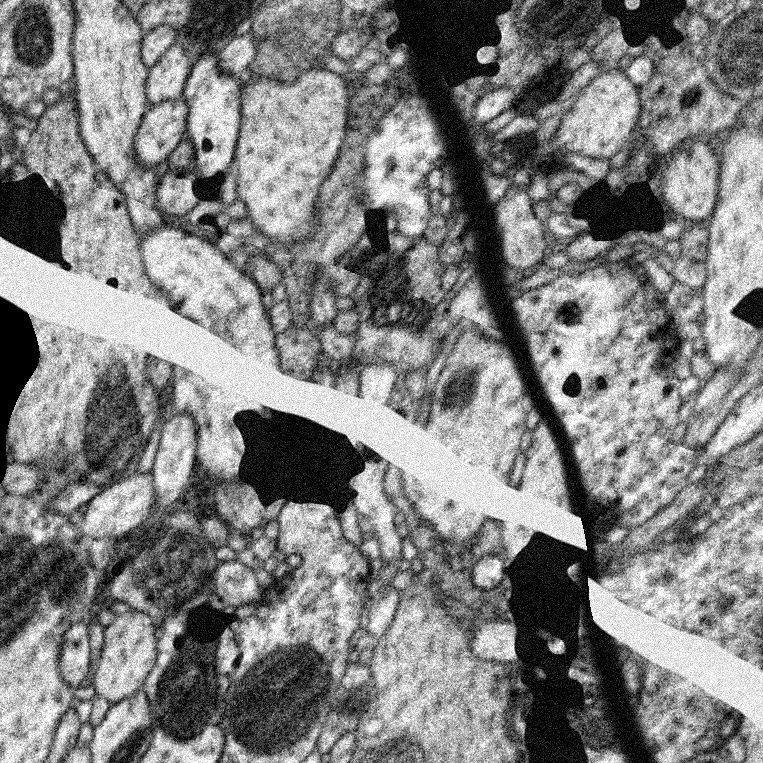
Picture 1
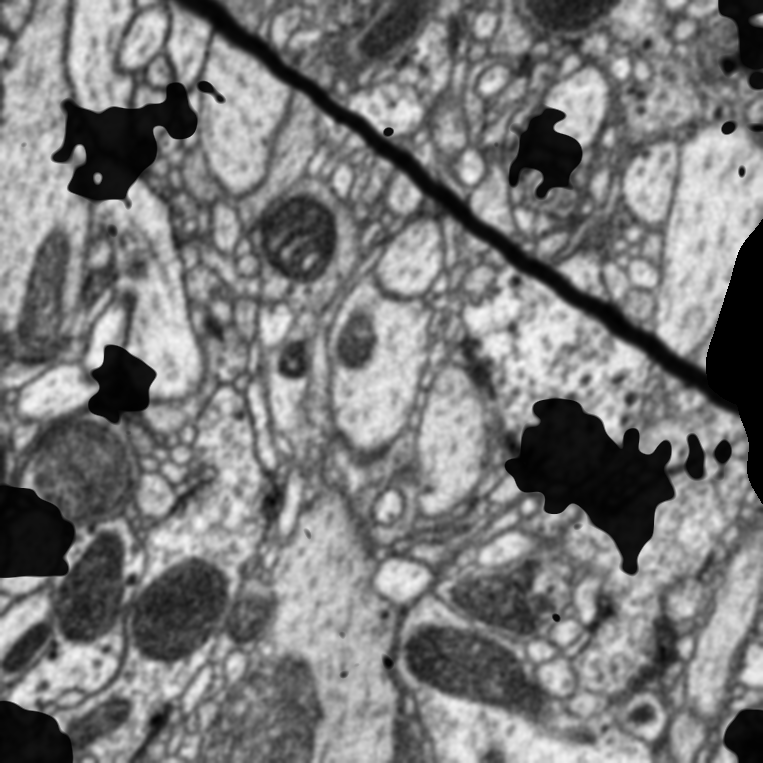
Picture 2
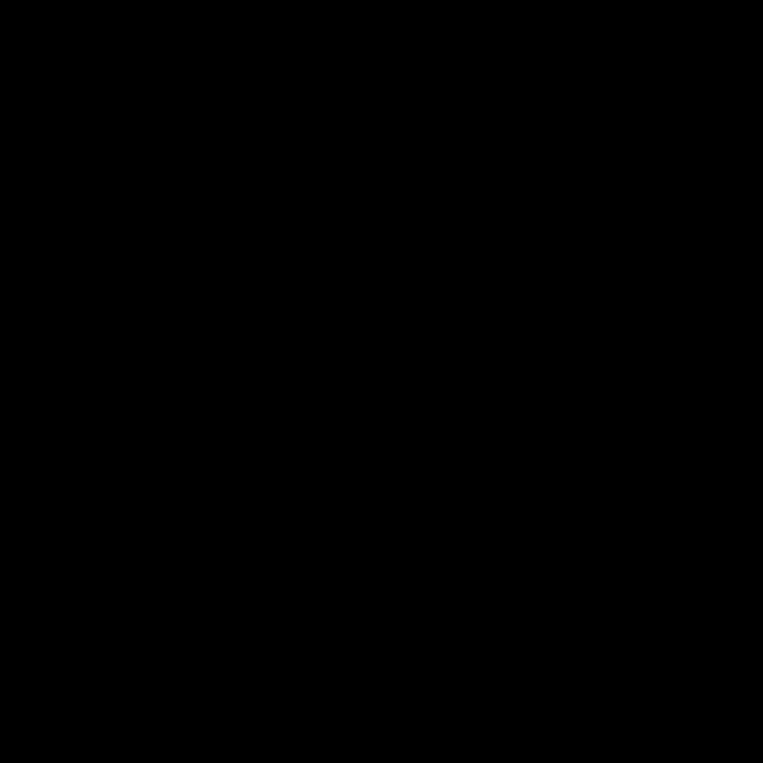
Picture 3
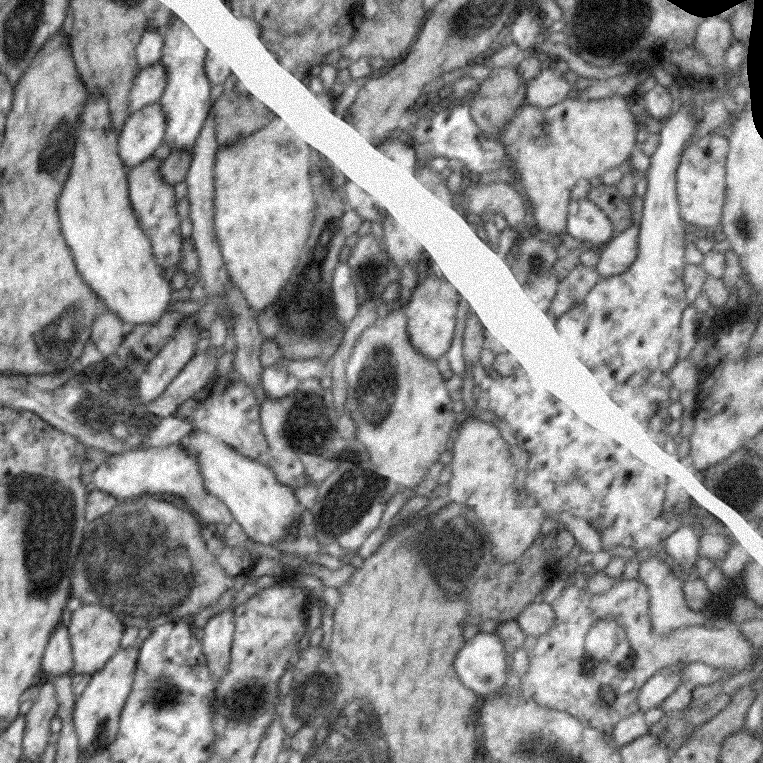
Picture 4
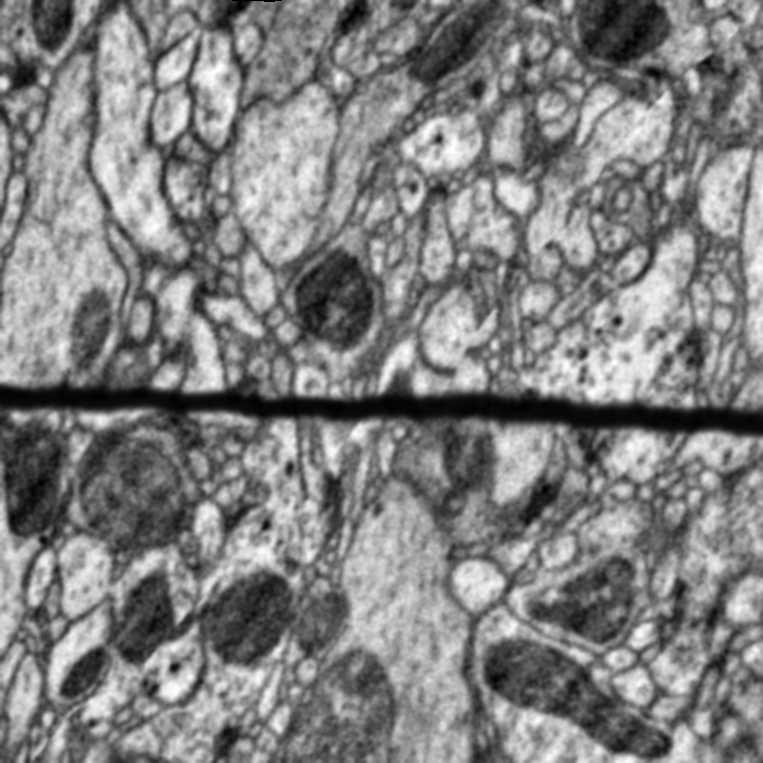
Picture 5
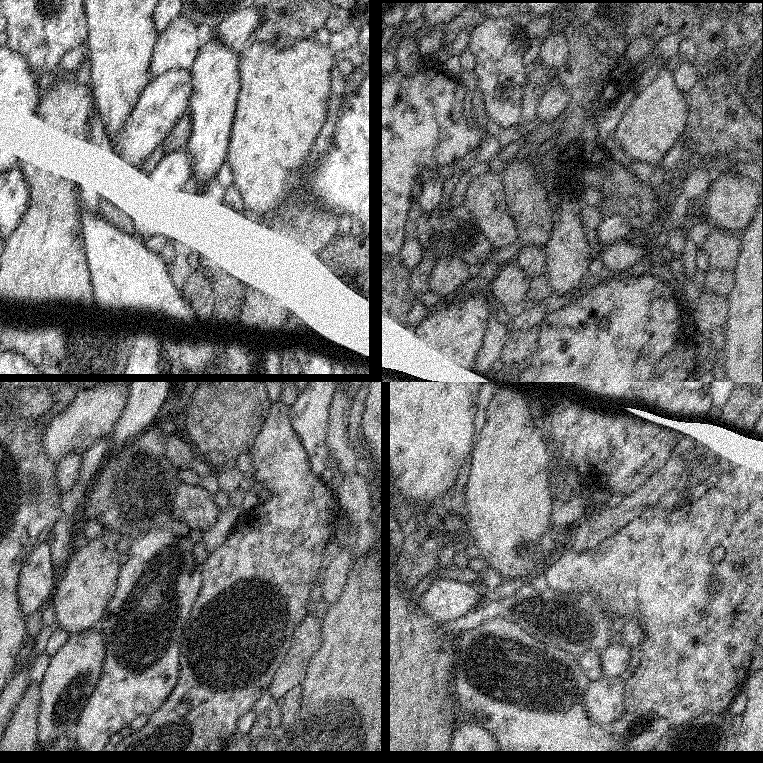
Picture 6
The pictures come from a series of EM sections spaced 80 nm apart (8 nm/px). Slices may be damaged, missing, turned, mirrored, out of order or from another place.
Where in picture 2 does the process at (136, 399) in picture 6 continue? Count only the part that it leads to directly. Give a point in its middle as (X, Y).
(107, 339)

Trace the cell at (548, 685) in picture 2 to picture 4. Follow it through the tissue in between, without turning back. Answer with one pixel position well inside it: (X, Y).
(647, 757)

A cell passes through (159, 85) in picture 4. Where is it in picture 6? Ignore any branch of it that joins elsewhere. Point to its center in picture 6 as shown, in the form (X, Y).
(176, 47)

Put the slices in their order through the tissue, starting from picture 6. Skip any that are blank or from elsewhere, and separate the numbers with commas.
6, 1, 2, 5, 4

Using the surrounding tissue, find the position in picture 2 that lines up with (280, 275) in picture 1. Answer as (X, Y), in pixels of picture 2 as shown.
(195, 209)

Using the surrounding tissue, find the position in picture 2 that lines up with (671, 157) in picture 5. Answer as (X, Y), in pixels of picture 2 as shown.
(596, 146)

